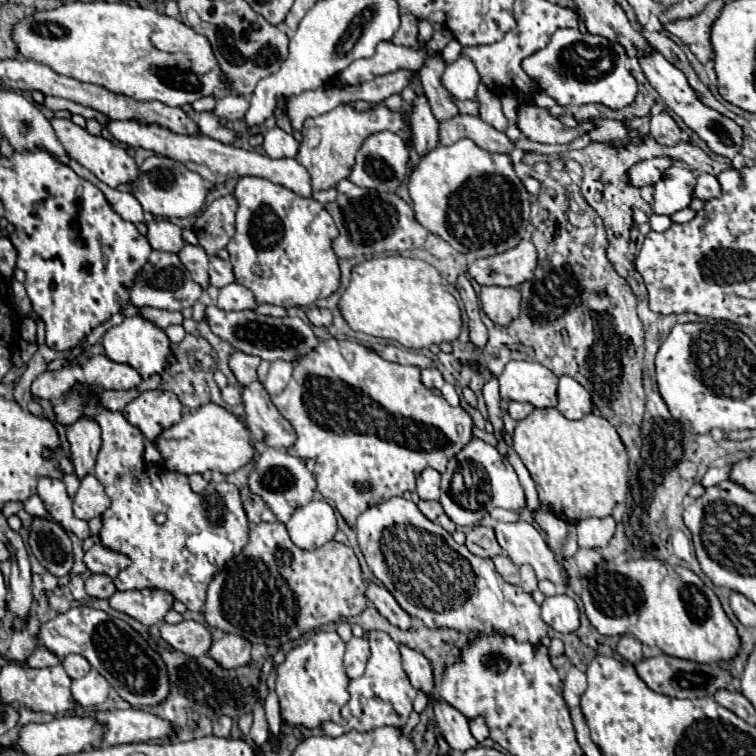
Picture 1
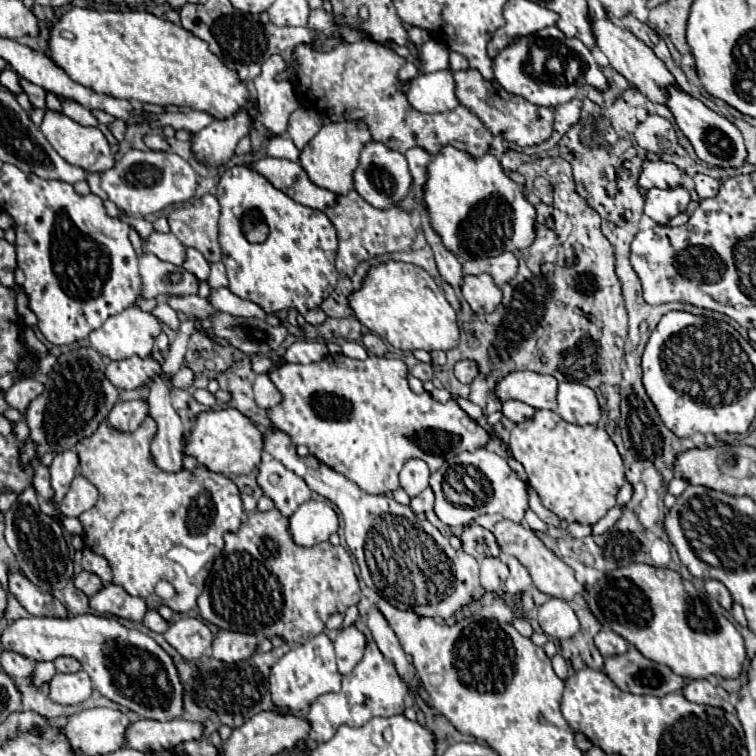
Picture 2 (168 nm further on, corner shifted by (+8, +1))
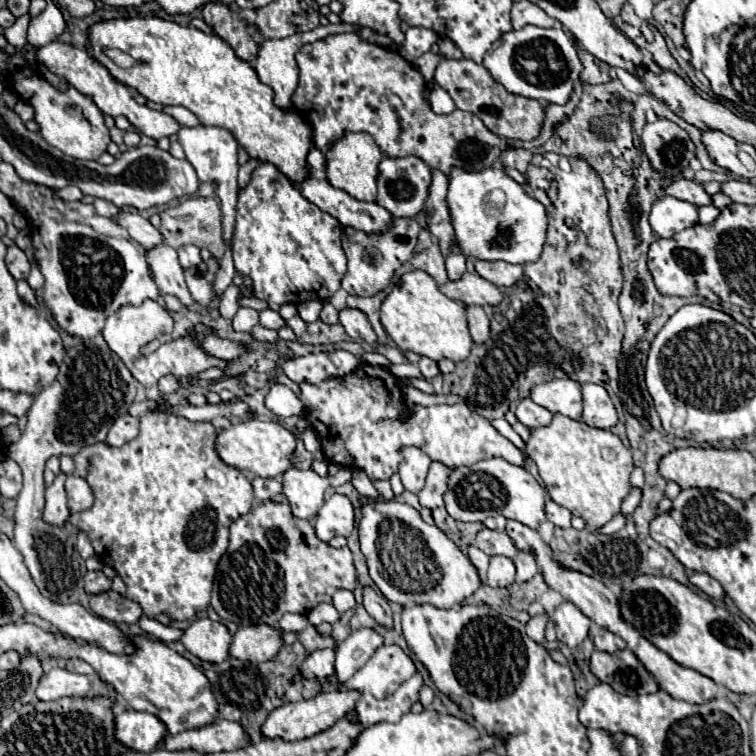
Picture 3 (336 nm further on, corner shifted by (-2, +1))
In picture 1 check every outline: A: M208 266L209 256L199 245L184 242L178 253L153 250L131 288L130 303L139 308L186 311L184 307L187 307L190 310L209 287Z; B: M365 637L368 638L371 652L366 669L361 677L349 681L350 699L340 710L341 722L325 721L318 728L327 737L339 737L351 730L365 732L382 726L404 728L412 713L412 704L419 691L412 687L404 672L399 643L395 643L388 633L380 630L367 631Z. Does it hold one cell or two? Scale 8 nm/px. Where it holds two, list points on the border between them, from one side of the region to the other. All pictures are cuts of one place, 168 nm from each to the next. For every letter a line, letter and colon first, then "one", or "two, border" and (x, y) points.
A: two, border (177, 253), (183, 266), (190, 273), (191, 278), (205, 289)
B: one

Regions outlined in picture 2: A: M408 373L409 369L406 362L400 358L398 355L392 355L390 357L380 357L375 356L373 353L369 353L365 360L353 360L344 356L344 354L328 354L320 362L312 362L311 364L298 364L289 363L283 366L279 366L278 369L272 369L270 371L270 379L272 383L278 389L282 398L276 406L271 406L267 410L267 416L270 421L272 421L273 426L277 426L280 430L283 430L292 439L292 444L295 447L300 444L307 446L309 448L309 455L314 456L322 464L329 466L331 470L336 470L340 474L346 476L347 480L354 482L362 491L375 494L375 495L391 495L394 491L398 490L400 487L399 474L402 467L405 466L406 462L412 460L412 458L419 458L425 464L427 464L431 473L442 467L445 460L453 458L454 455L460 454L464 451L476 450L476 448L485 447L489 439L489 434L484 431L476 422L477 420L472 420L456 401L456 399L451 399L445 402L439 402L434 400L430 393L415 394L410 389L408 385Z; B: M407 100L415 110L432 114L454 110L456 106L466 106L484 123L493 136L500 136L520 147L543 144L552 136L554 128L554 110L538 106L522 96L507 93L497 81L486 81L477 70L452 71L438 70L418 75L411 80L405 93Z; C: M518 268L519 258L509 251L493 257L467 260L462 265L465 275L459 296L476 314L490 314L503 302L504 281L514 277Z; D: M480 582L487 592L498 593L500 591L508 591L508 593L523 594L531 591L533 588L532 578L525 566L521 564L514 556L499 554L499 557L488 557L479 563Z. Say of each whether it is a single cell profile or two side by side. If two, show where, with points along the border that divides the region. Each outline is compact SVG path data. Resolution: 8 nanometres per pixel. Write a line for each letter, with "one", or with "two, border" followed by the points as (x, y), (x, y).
A: one
B: two, border (453, 71), (455, 94), (460, 104)
C: two, border (465, 275), (476, 275), (486, 272), (501, 288)
D: two, border (500, 557), (508, 568), (504, 589)

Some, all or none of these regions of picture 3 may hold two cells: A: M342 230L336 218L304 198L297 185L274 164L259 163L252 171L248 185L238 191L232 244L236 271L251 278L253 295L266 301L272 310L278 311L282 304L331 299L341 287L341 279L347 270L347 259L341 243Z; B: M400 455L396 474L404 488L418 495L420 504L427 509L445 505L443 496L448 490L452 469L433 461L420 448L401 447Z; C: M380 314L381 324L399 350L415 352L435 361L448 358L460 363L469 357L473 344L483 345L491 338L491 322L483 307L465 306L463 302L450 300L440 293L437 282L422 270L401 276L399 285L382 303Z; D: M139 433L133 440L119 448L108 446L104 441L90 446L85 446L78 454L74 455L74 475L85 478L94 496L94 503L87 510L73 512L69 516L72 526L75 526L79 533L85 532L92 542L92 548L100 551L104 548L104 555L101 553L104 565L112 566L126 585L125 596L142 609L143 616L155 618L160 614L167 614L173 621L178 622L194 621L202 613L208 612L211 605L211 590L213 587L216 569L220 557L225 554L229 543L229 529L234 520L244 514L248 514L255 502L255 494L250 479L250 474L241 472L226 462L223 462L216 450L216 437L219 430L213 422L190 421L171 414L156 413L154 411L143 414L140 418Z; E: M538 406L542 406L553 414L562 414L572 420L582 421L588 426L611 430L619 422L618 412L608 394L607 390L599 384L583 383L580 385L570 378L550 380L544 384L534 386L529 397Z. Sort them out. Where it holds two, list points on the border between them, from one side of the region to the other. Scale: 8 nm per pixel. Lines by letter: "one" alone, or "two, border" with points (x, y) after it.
A: one
B: two, border (433, 461), (428, 465), (423, 485), (417, 494)
C: two, border (465, 306), (469, 335), (474, 343)
D: one
E: two, border (582, 385), (582, 403), (581, 420)

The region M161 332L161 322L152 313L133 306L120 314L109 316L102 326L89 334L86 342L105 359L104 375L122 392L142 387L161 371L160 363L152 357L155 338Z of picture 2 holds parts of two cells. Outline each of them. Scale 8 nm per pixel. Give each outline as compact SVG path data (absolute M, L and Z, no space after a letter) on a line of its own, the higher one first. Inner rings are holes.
M137 307L126 308L120 314L109 316L106 322L89 334L87 344L102 355L105 361L118 361L132 356L146 358L152 355L154 341L162 331L161 322L152 313L140 310Z
M152 355L146 358L132 356L131 358L126 358L124 360L107 361L104 375L106 375L106 378L112 385L122 392L136 390L137 388L142 387L145 383L149 383L155 375L158 375L159 371L161 371L161 365L152 357Z

